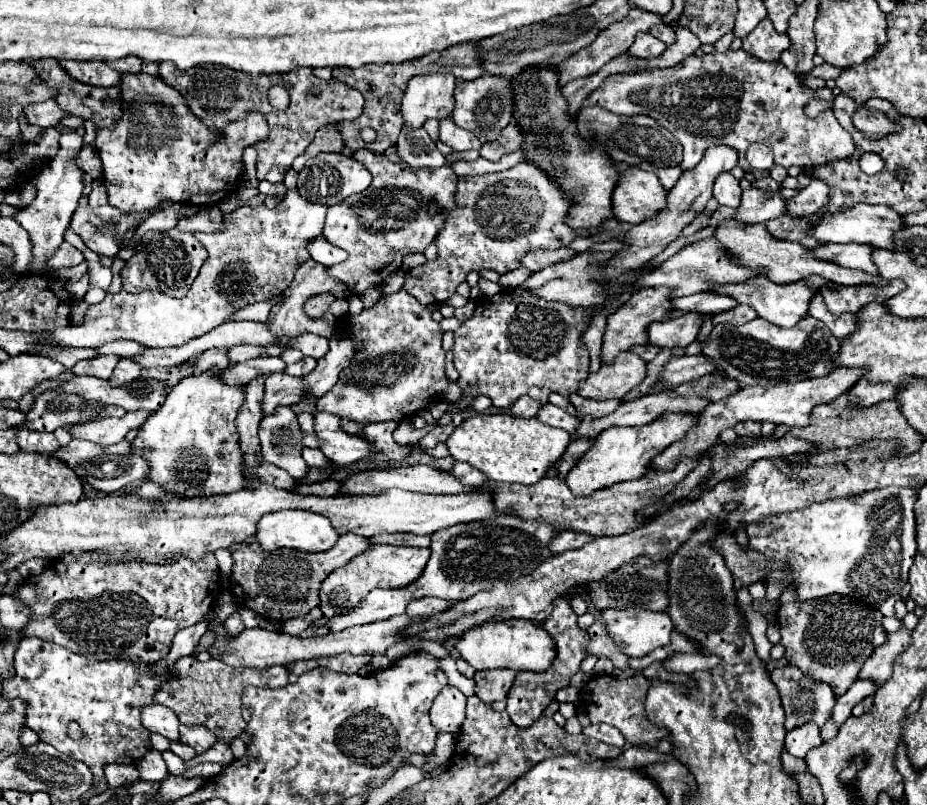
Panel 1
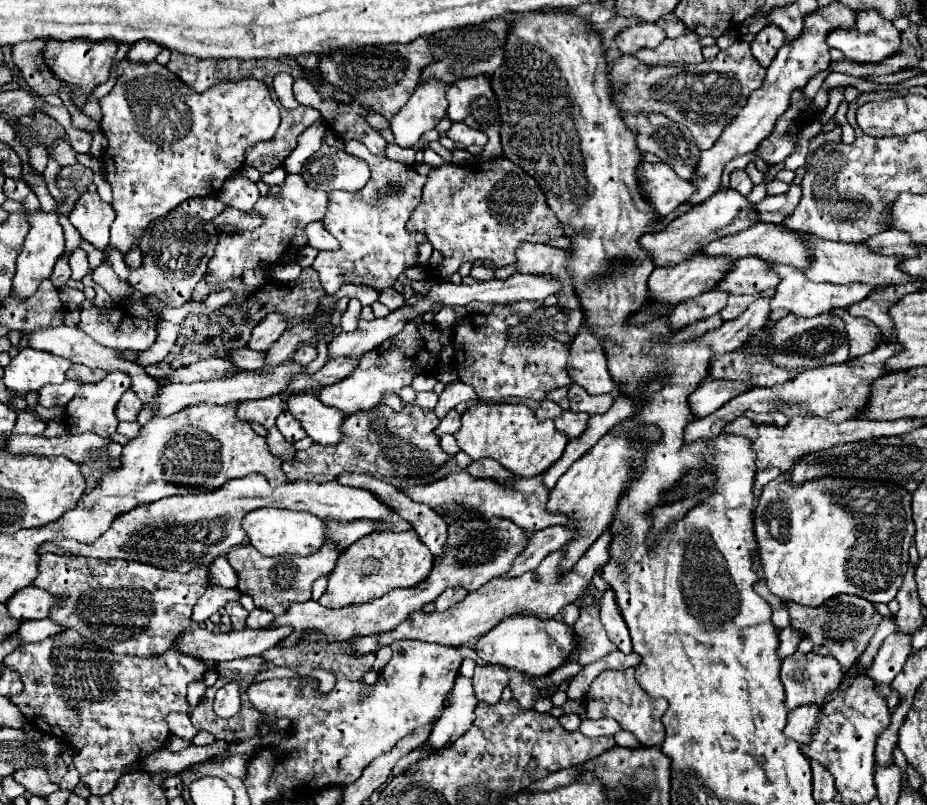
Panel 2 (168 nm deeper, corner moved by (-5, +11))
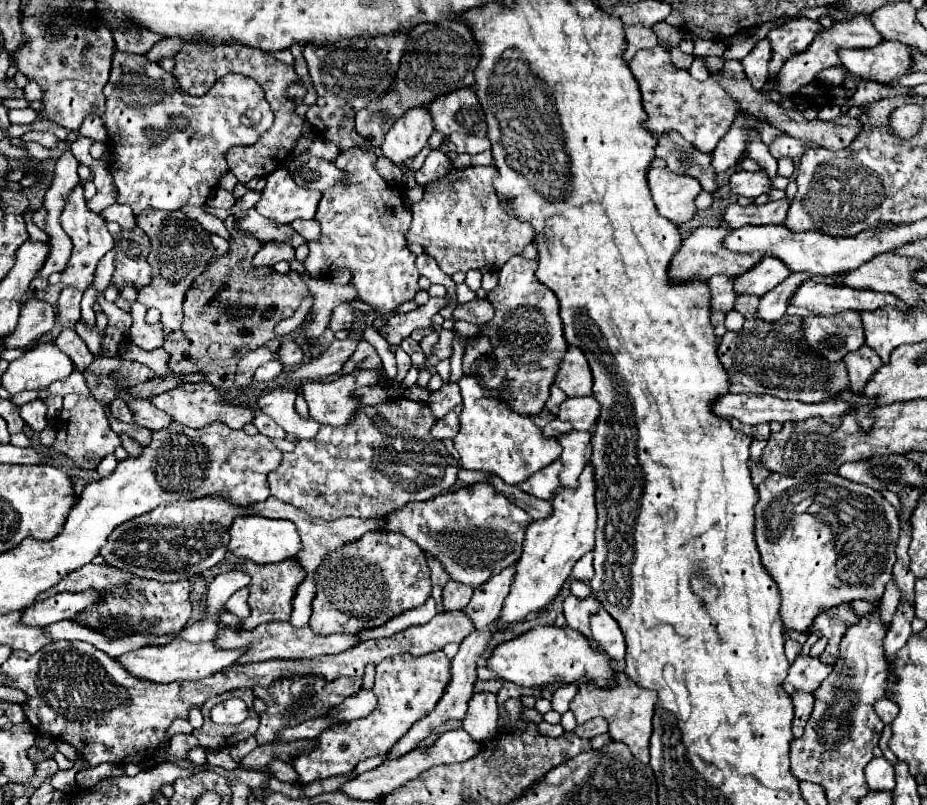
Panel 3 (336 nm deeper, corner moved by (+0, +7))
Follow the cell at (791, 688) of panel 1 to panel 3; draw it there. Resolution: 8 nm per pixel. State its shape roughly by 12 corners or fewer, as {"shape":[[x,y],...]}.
{"shape":[[797,656],[783,690],[815,692],[833,668],[819,658]]}

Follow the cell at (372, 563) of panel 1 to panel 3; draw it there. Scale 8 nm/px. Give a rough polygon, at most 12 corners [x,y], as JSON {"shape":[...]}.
{"shape":[[367,532],[315,572],[309,626],[357,634],[431,596],[423,550]]}

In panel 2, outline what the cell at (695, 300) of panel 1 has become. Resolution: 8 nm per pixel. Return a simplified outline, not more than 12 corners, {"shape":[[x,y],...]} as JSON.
{"shape":[[740,258],[714,288],[758,296],[776,286],[770,264]]}

